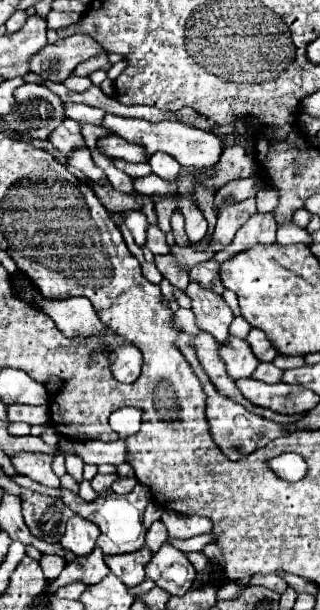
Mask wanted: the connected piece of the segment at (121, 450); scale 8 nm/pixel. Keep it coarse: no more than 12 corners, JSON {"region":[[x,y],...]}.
{"region":[[124,439],[64,441],[60,451],[84,463],[122,465],[128,461]]}

